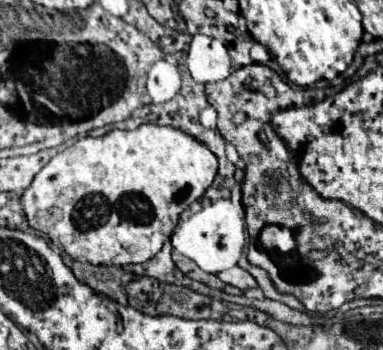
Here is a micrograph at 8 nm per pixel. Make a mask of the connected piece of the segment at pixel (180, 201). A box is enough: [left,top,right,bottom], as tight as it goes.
[22,124,218,266]

